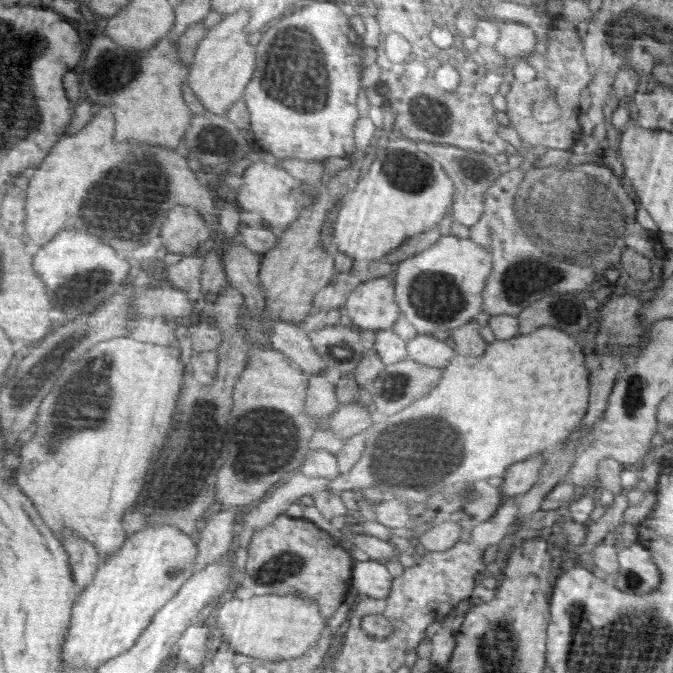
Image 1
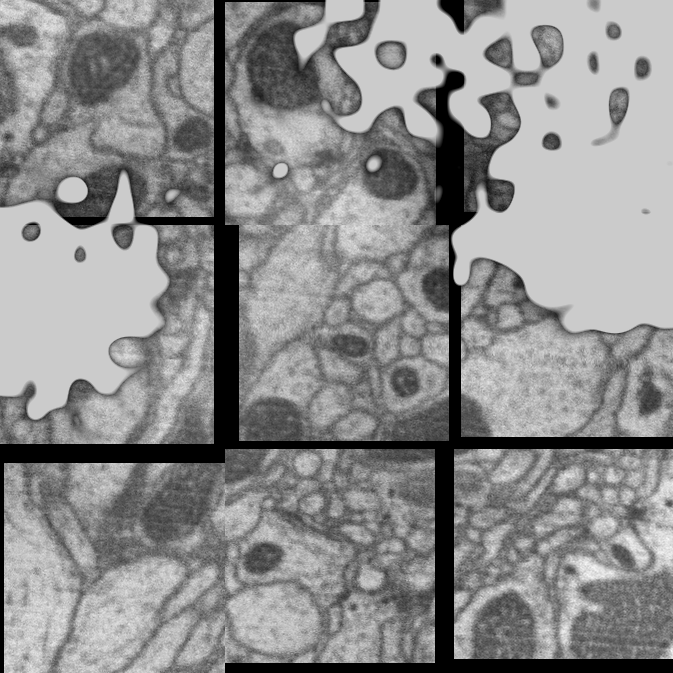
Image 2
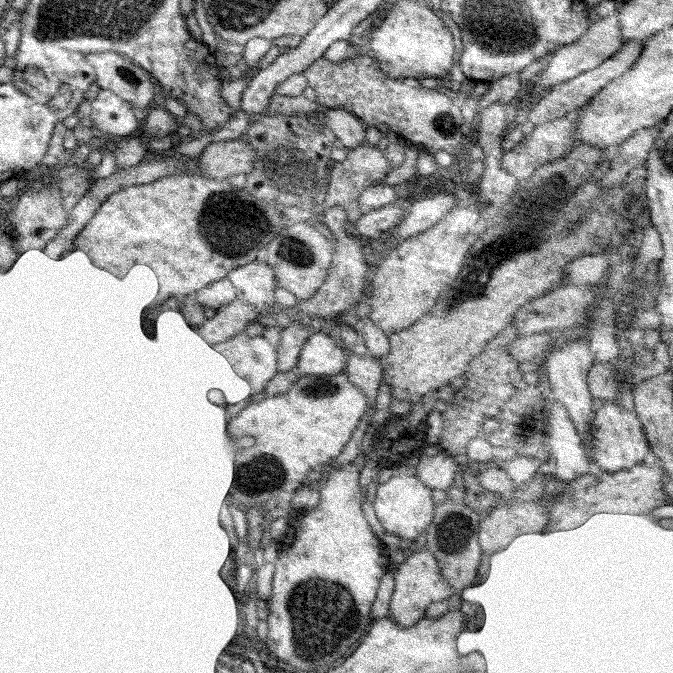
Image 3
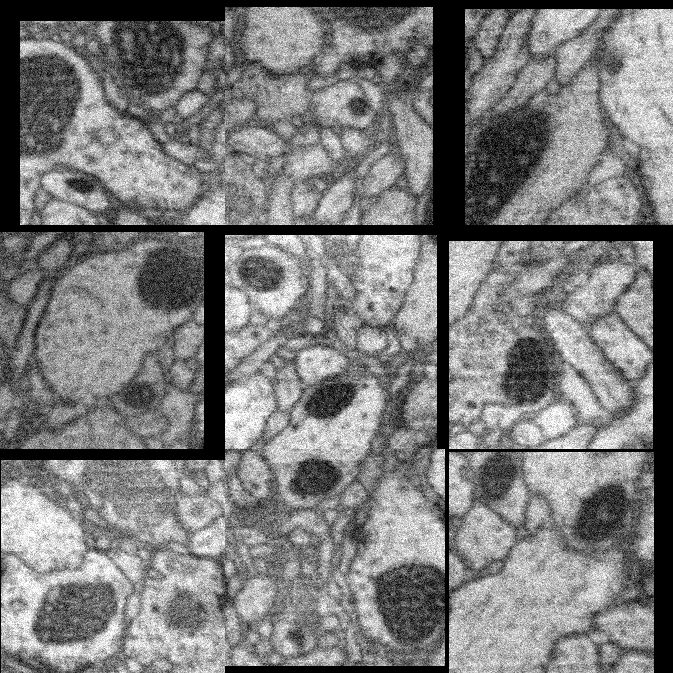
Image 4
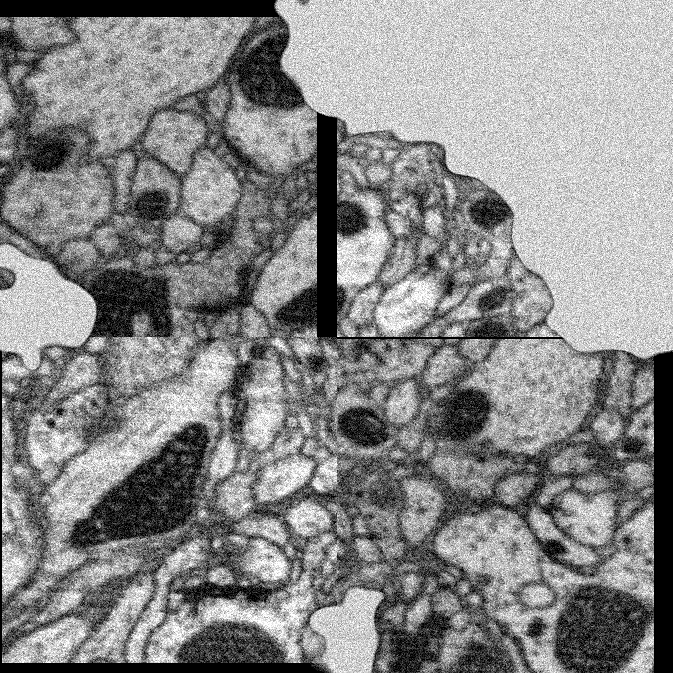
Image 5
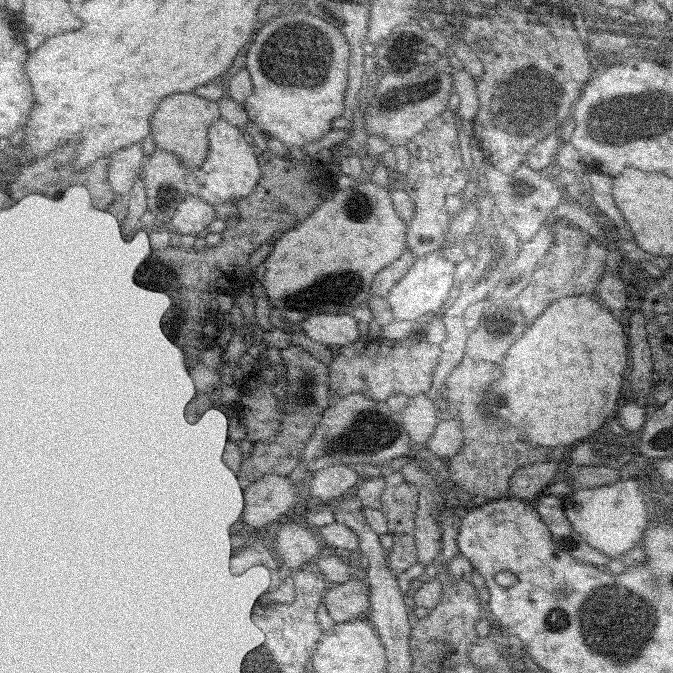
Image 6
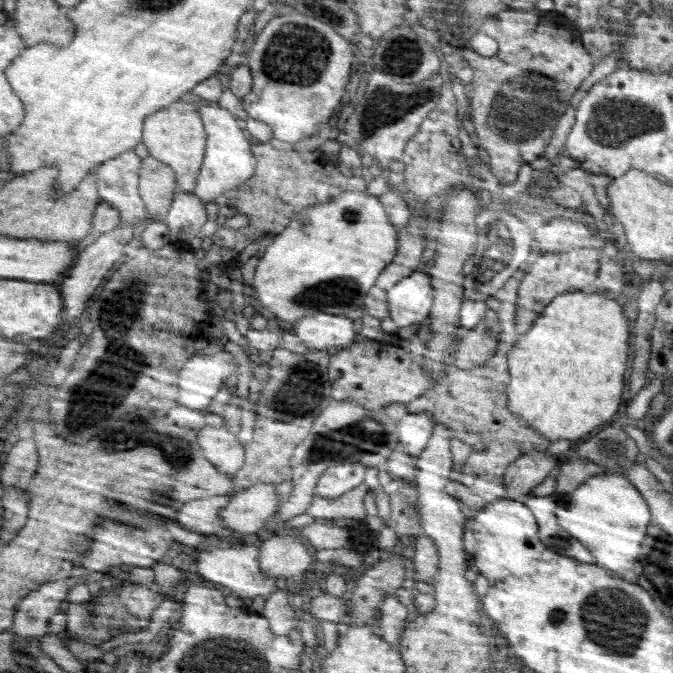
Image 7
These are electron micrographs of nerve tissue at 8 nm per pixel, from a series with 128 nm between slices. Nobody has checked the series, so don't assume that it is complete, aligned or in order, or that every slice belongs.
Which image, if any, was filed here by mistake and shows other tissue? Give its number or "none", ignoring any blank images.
none

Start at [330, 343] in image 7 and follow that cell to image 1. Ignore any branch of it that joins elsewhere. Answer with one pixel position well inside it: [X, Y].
[373, 306]

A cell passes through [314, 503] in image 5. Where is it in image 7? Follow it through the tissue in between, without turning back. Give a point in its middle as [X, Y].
[283, 557]

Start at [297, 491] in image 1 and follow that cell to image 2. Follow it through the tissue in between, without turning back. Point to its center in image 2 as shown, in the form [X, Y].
[235, 521]

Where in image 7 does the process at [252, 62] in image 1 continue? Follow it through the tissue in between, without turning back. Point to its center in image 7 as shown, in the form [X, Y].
[177, 136]

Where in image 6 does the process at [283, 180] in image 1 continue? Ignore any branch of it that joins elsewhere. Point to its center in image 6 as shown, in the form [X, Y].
[232, 172]

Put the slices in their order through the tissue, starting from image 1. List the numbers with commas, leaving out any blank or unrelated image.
1, 2, 3, 4, 5, 6, 7

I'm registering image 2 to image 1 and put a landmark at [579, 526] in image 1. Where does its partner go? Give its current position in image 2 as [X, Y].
[584, 511]

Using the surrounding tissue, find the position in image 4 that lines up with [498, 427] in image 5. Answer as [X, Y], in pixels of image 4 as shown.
[123, 284]

